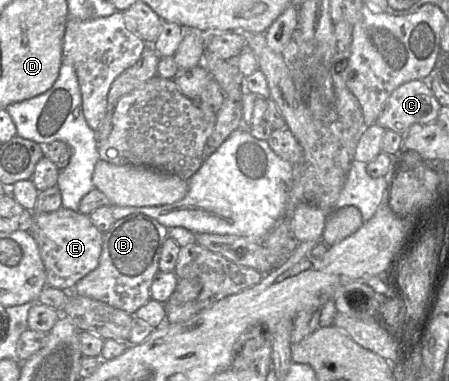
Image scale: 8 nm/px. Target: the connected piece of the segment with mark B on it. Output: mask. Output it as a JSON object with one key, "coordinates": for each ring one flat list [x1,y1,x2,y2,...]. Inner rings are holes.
{"coordinates":[[131,214,115,221,111,228,103,233,102,252,97,268,76,283,75,293,82,297,104,302,134,316,137,310,151,299,151,284,159,272,159,260,167,238,168,229,156,219,144,214]]}

